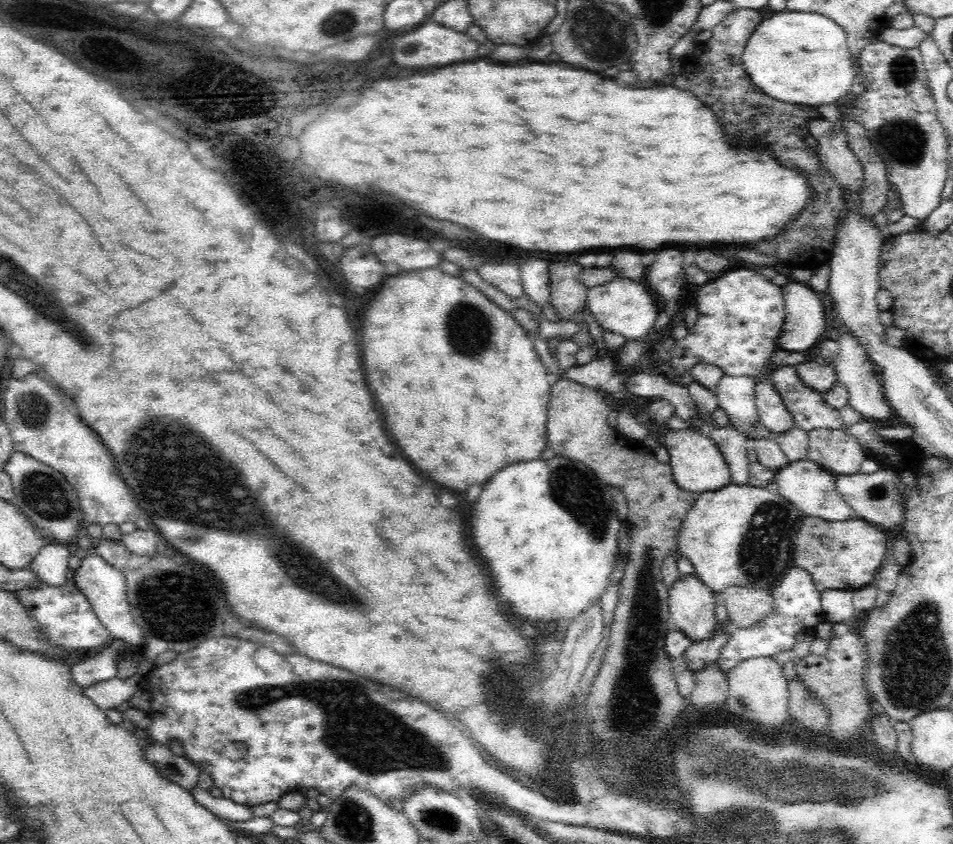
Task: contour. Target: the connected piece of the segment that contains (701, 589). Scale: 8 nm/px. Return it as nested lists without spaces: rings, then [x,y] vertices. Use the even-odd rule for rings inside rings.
[[[696,574],[681,576],[669,589],[671,625],[693,642],[712,636],[718,626],[716,606],[714,592]]]

